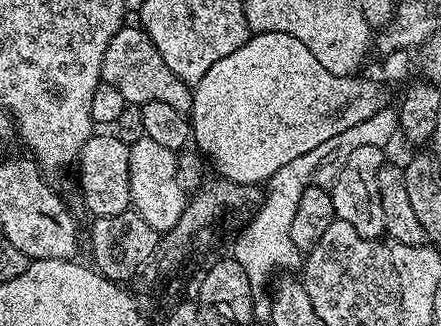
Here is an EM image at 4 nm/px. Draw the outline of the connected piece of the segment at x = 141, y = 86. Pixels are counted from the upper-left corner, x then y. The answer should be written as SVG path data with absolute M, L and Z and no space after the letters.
M126 24L107 44L107 52L103 52L103 68L101 81L111 84L111 88L119 88L123 92L126 103L140 104L151 100L163 100L163 104L171 104L171 108L179 108L179 112L188 115L192 108L193 91L190 83L175 76L163 64L163 56L151 44L145 31L137 24Z

